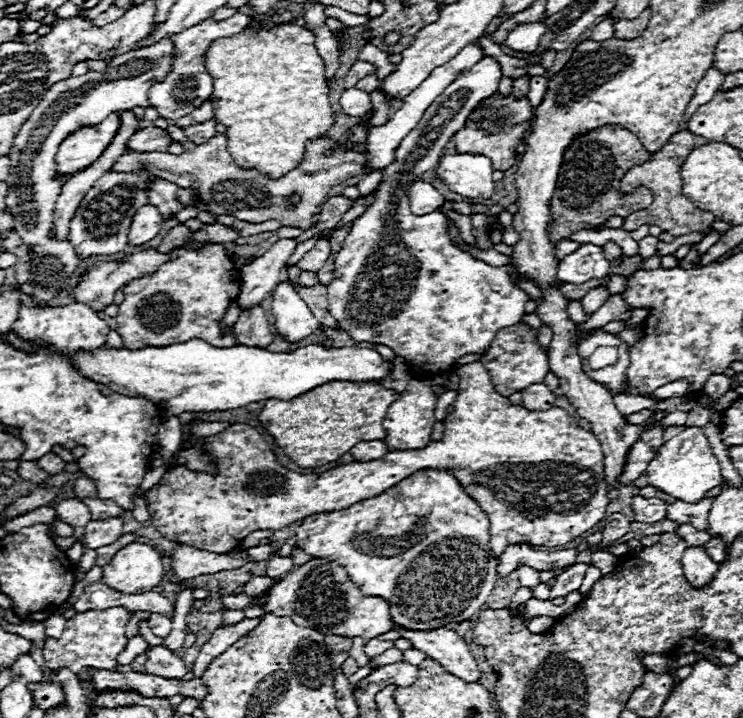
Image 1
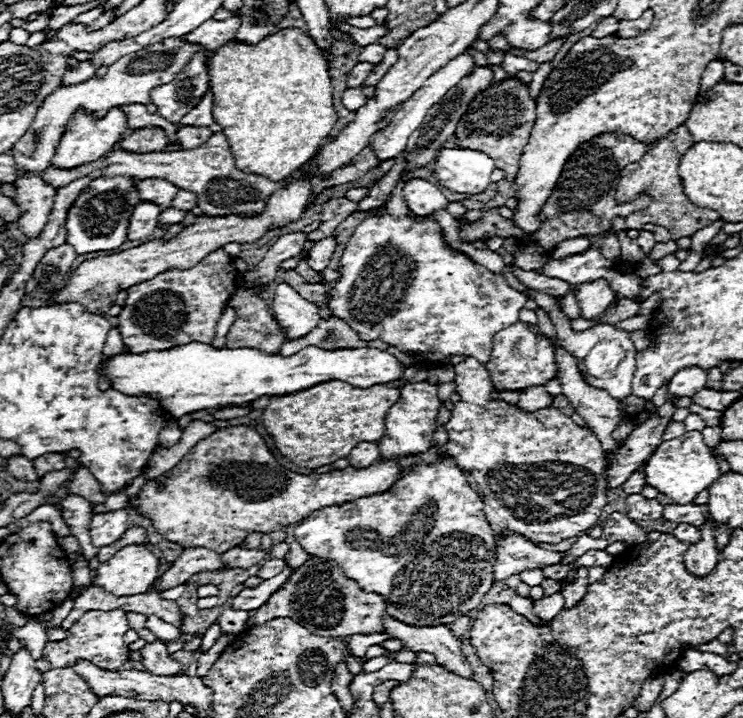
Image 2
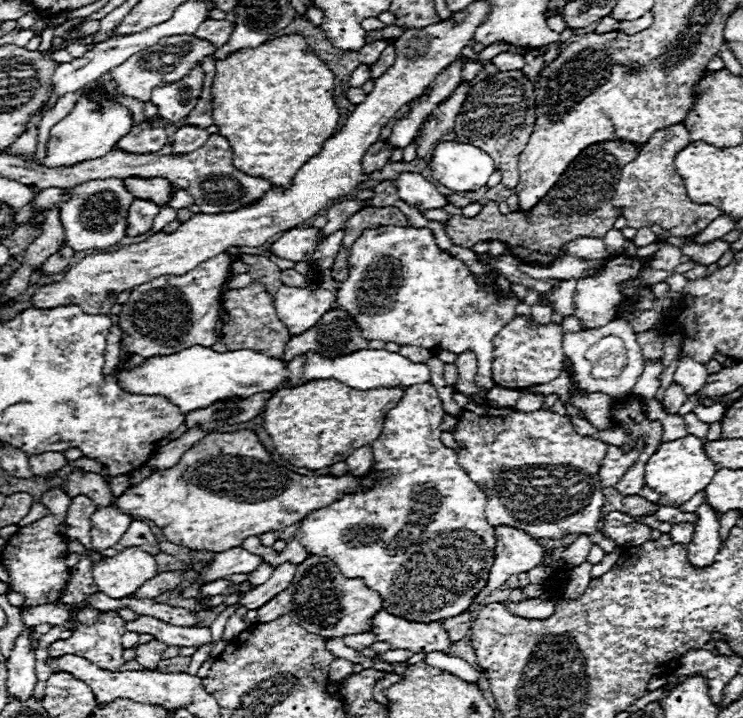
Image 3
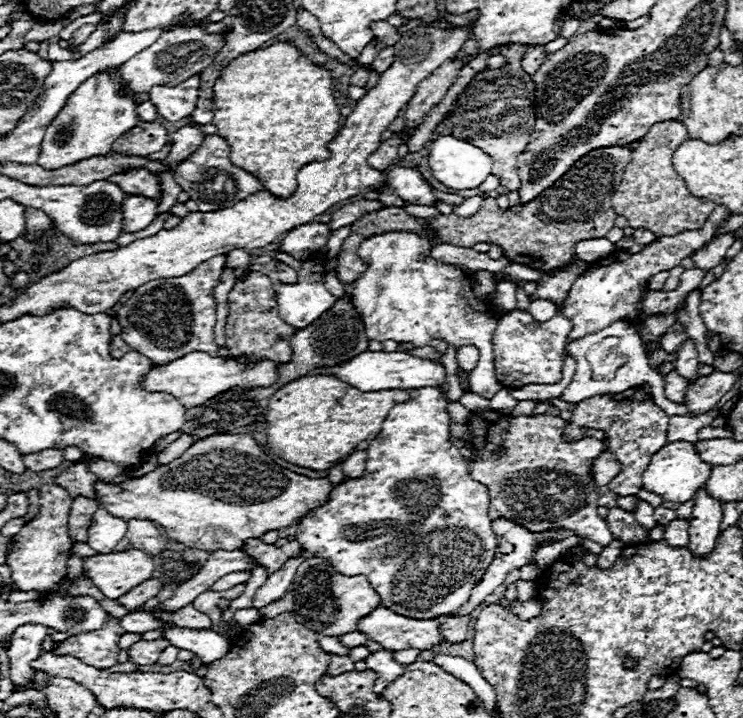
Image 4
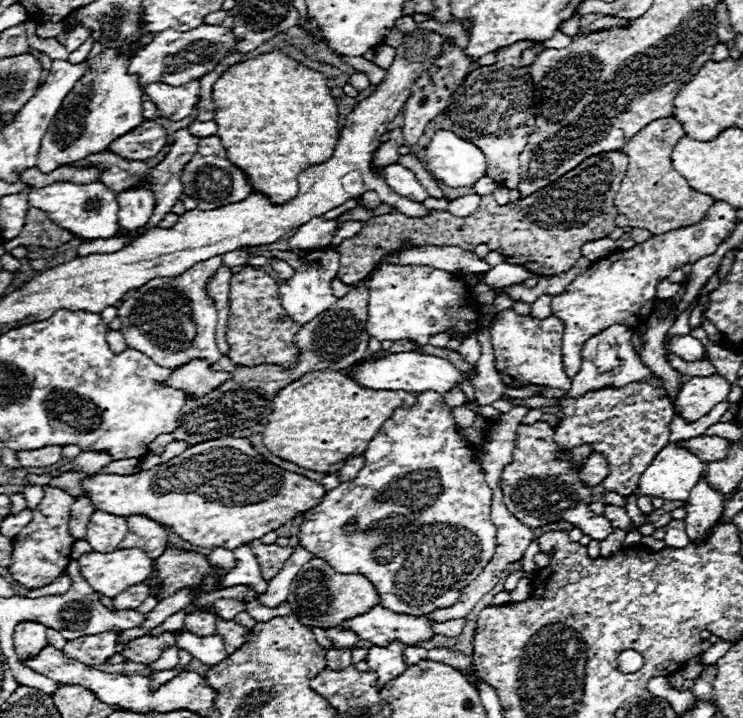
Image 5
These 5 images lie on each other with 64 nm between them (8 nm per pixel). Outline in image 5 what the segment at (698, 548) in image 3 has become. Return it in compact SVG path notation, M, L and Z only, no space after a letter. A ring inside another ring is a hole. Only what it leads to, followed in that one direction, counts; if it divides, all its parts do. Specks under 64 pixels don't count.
M702 478L690 492L690 498L686 500L686 508L688 508L688 516L684 518L686 532L692 544L700 544L710 536L712 528L720 522L724 496L712 490Z

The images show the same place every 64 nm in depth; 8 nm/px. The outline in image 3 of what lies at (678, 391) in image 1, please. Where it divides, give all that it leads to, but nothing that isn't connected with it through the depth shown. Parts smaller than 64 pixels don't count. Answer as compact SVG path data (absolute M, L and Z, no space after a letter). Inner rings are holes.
M684 358L676 372L674 372L674 384L682 386L684 394L686 396L692 396L696 394L708 380L708 372L706 372L706 366L690 360L690 358Z

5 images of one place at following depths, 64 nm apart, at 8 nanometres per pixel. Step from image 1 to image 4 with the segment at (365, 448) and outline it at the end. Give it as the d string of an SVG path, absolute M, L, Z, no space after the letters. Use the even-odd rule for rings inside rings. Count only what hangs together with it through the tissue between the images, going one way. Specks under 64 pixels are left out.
M366 450L350 454L350 456L344 460L344 464L342 464L346 478L358 478L358 476L362 476L362 474L364 474L364 468L366 468L366 460L368 460Z

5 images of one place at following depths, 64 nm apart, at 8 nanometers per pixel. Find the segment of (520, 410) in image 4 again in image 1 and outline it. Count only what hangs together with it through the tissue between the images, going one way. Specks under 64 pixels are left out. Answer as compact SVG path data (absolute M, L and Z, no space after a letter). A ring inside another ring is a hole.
M542 382L542 384L532 384L530 388L522 390L522 406L528 410L548 410L554 406L556 394Z

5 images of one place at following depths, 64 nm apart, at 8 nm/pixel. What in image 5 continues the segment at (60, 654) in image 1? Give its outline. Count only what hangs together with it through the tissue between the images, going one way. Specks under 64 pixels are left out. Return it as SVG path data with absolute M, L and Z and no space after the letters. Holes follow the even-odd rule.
M102 632L94 636L80 636L78 640L68 640L62 652L66 656L74 656L76 660L82 660L84 664L96 666L96 664L106 664L114 654L118 646L118 632Z

